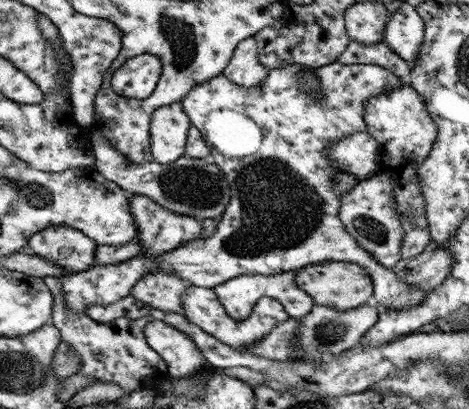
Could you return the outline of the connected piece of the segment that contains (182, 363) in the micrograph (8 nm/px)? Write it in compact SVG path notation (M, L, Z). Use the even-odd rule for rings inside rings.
M152 321L146 326L146 337L151 347L160 351L168 363L168 378L183 378L192 371L209 364L194 340L164 321Z

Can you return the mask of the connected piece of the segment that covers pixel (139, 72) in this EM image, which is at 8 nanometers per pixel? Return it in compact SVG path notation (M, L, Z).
M144 53L122 60L122 66L114 72L112 90L125 98L148 99L162 76L162 59L158 55Z

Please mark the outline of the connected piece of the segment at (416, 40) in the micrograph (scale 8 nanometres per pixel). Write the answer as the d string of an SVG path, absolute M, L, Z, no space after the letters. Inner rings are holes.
M403 2L386 21L383 42L390 45L400 58L412 64L424 39L424 20L418 15L416 7Z

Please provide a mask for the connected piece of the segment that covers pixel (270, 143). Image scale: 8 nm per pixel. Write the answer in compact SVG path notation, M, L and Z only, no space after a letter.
M338 62L328 64L326 66L312 69L315 72L316 77L320 79L320 84L323 85L324 97L316 99L315 97L310 96L308 93L308 88L302 84L300 80L300 71L304 69L312 69L306 67L305 65L288 65L284 68L276 67L271 69L270 74L263 81L263 84L260 84L260 87L257 88L243 88L239 86L234 81L231 81L228 77L225 77L222 74L215 76L215 78L210 79L208 82L200 83L200 86L192 88L188 93L187 97L181 101L183 108L187 112L187 116L191 118L191 125L200 130L200 133L203 134L203 137L206 138L207 145L211 147L211 154L214 157L214 165L218 166L224 177L228 181L231 193L228 206L224 210L222 215L222 220L216 228L216 231L212 236L199 239L199 240L190 240L187 244L180 244L179 248L176 248L174 251L164 252L164 255L156 256L156 258L147 258L143 255L136 256L130 260L116 263L116 264L107 264L107 265L95 265L90 270L86 272L79 273L68 273L61 278L63 282L63 290L60 291L60 296L62 296L62 302L64 306L72 312L72 314L86 314L89 307L96 306L98 304L112 304L122 300L129 295L129 292L132 290L132 287L142 276L151 275L152 272L160 270L160 268L167 269L168 272L174 272L176 276L180 276L182 280L186 280L192 287L202 287L202 288L211 288L218 287L220 284L224 284L227 280L236 278L238 275L250 275L250 274L262 274L262 275L275 275L278 273L283 273L286 271L299 270L302 267L307 265L322 263L324 261L344 261L356 263L357 265L363 265L365 269L370 273L372 280L375 285L375 292L373 299L377 302L377 306L381 306L383 310L388 309L402 309L402 307L408 307L408 305L416 305L420 301L424 301L424 297L430 293L432 290L416 290L412 288L410 284L400 280L394 270L378 264L378 260L370 252L366 252L364 248L360 247L355 238L347 232L346 226L343 224L342 218L339 216L340 207L343 204L343 196L339 193L336 193L334 189L334 182L336 182L336 177L339 174L343 173L343 170L340 170L339 166L335 164L334 161L328 158L328 151L331 150L331 144L337 142L337 140L343 140L346 136L355 135L358 132L366 132L367 124L364 118L364 111L368 102L374 96L379 96L380 93L384 91L390 91L398 85L404 85L404 83L409 83L408 79L405 77L400 77L392 74L386 68L381 66L376 66L376 64L340 64Z

